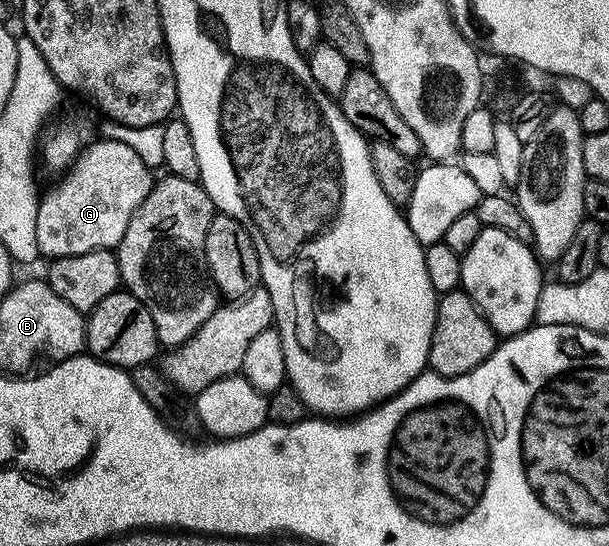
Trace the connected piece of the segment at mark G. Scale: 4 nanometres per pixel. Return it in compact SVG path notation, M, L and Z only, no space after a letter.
M113 138L106 142L90 141L73 165L54 181L57 183L46 194L44 191L40 195L35 232L42 255L52 260L63 256L79 256L83 252L113 250L123 240L123 234L127 232L127 226L131 224L131 218L135 216L139 204L147 200L154 181L155 174L149 171L148 164L141 159L141 154L135 147L128 146L125 142L116 142Z

